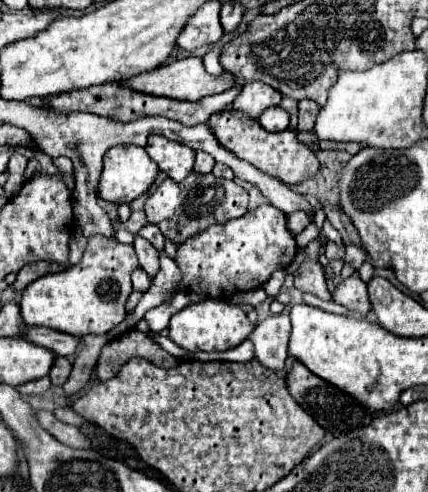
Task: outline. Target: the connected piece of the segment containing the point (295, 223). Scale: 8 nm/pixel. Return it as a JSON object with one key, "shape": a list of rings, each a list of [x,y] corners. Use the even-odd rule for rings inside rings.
{"shape":[[[300,210],[300,212],[294,212],[294,214],[288,214],[288,230],[290,230],[294,236],[300,234],[308,224],[310,224],[308,212]]]}

